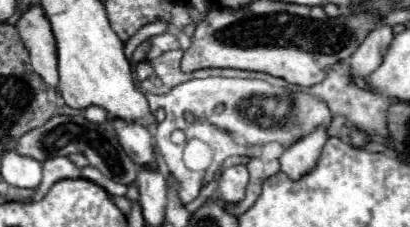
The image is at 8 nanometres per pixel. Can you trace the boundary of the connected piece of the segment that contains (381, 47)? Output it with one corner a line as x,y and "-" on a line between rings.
379,26
375,34
369,34
363,46
359,46
359,50
349,60
351,66
349,80
353,82
355,78
367,78
369,74
373,74
381,66
383,56
389,50
391,42
393,42
393,32
389,26

